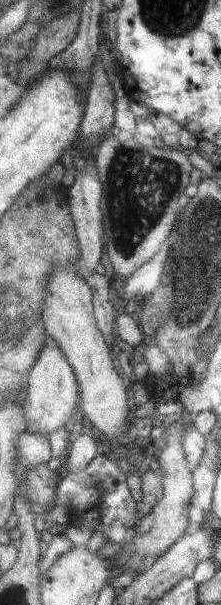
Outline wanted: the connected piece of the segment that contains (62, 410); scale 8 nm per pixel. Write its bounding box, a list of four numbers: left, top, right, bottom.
[24,339,81,435]

